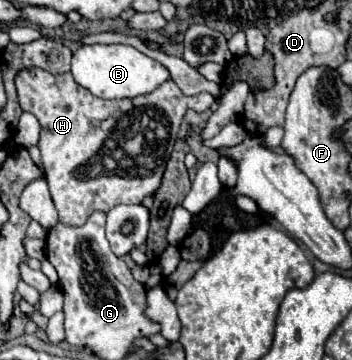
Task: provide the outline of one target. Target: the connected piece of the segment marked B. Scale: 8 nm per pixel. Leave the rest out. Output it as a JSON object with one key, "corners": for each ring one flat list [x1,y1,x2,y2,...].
{"corners":[[92,44,80,46,72,56,74,80,98,98,134,98,148,94,170,78,170,72,160,62,142,54,128,44]]}

